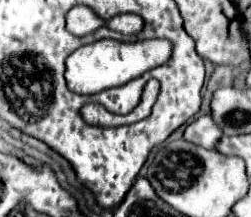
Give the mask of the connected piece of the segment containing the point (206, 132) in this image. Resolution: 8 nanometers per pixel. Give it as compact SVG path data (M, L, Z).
M202 115L202 117L198 117L196 121L192 121L192 123L186 127L186 133L184 133L186 141L192 141L192 143L202 145L202 147L206 147L206 149L214 147L214 145L220 141L222 135L224 135L222 129L214 123L214 119L212 119L210 115Z

